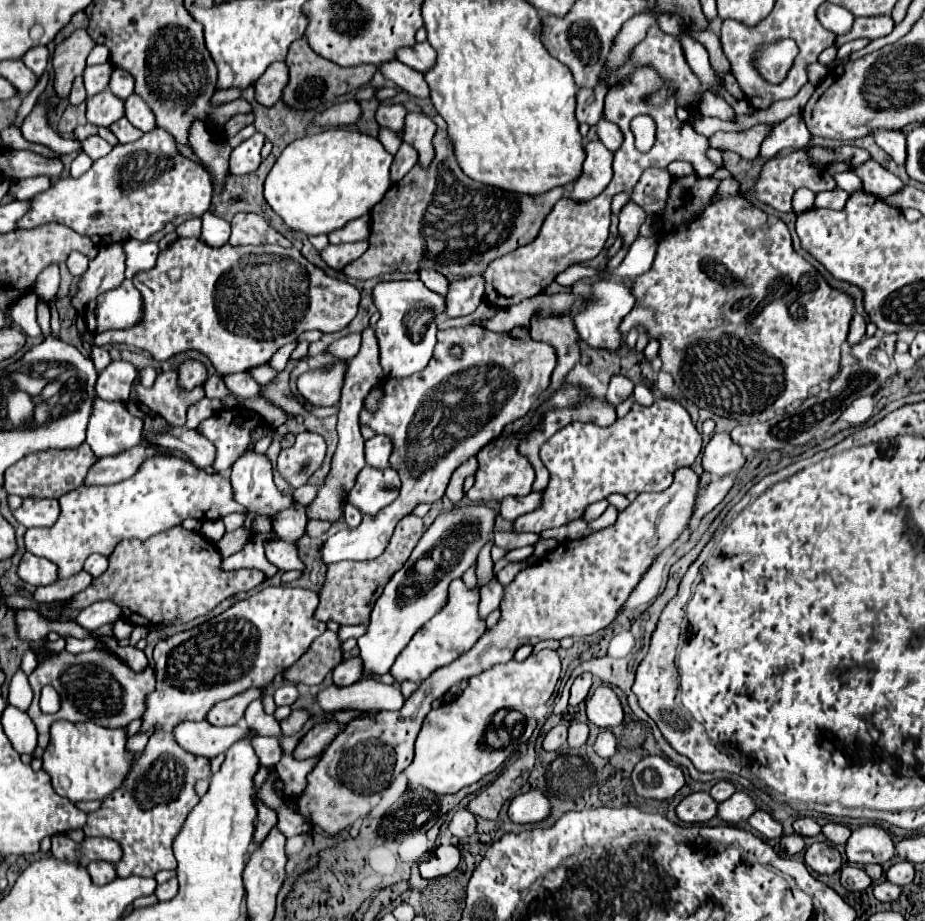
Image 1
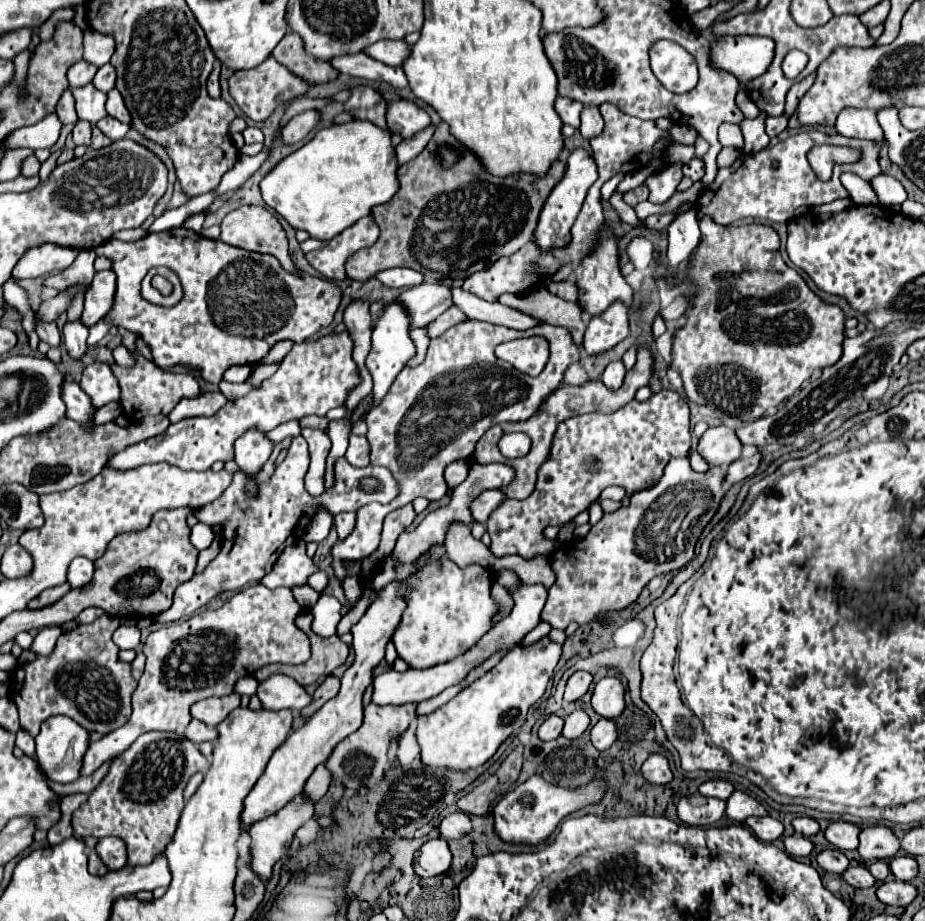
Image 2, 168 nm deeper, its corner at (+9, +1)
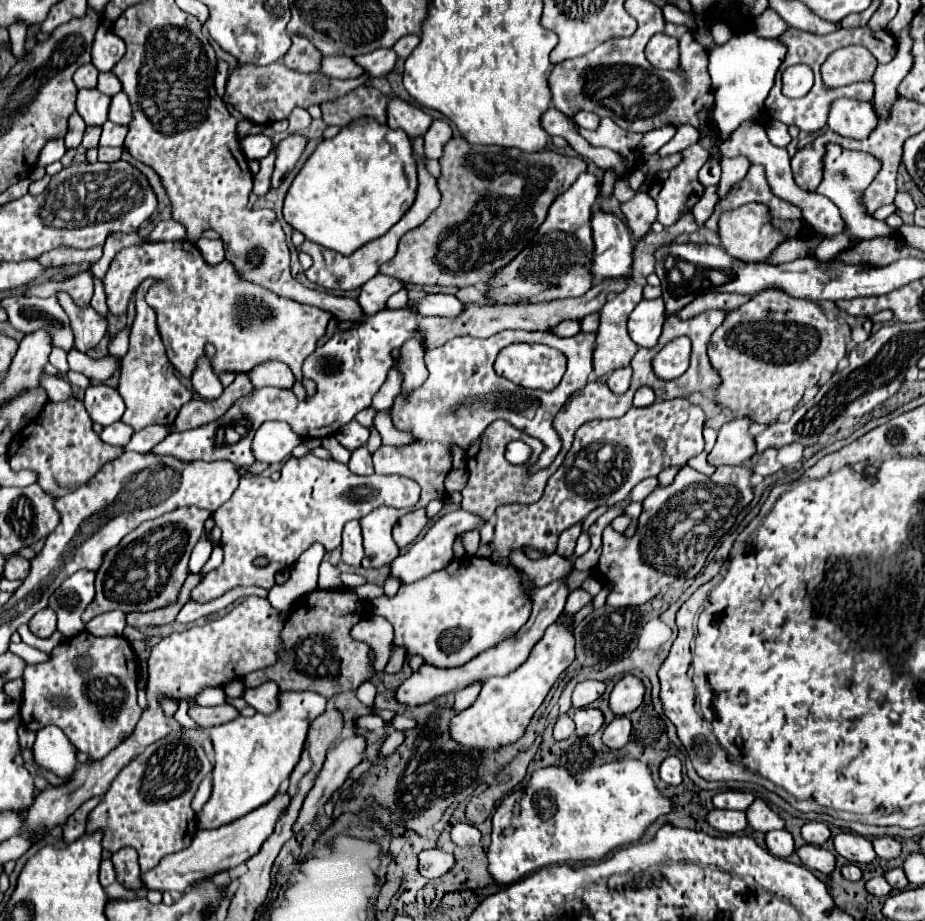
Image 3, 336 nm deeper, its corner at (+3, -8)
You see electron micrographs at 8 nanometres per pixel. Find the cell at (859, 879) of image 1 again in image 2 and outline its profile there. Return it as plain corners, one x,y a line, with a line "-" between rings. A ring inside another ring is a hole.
849,866
849,870
845,870
841,878
853,888
869,888
875,884
875,878
869,874
865,866

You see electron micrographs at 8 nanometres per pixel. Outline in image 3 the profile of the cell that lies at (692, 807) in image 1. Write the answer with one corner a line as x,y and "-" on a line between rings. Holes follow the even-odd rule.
715,809
707,815
707,821
711,827
723,833
737,833
747,827
747,815
745,811
721,811

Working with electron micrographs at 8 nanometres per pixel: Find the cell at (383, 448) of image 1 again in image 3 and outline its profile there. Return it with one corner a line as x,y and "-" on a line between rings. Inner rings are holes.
359,447
351,453
349,469
355,475
371,475
373,473
373,463
371,463
371,451
367,447

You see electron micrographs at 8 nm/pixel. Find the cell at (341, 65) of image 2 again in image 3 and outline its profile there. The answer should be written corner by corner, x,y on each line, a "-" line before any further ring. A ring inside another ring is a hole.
345,55
323,57
319,71
325,73
327,77
335,77
335,79
349,79
349,77
359,77
365,73
353,59
347,59

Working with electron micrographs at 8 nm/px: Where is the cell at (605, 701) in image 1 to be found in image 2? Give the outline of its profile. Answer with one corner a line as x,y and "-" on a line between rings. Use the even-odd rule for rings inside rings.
601,678
595,684
591,706
601,718
615,720
625,710
625,690
617,678

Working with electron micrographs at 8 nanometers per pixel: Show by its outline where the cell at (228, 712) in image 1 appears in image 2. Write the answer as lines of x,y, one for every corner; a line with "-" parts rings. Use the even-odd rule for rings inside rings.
237,692
225,696
225,698
205,698
201,702
195,702
191,706
191,716
201,720
207,726
219,726
223,722
223,718
235,710
239,706
241,696

